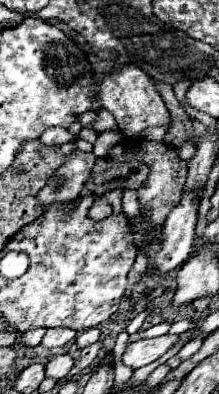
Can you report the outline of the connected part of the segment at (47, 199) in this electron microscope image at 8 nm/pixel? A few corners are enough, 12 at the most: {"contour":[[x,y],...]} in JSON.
{"contour":[[76,150],[38,192],[44,208],[80,198],[96,156]]}

